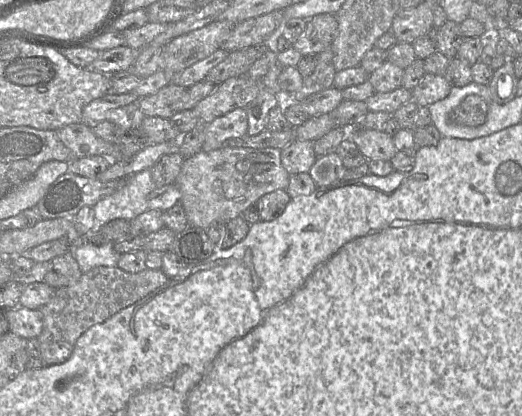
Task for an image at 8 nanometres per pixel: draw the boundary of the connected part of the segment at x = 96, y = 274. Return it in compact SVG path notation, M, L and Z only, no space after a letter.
M98 266L73 285L56 289L51 299L40 309L43 328L38 336L40 358L47 365L64 363L71 356L77 340L92 326L100 324L122 309L145 299L163 287L168 277L161 269L144 269L129 273L116 267Z

